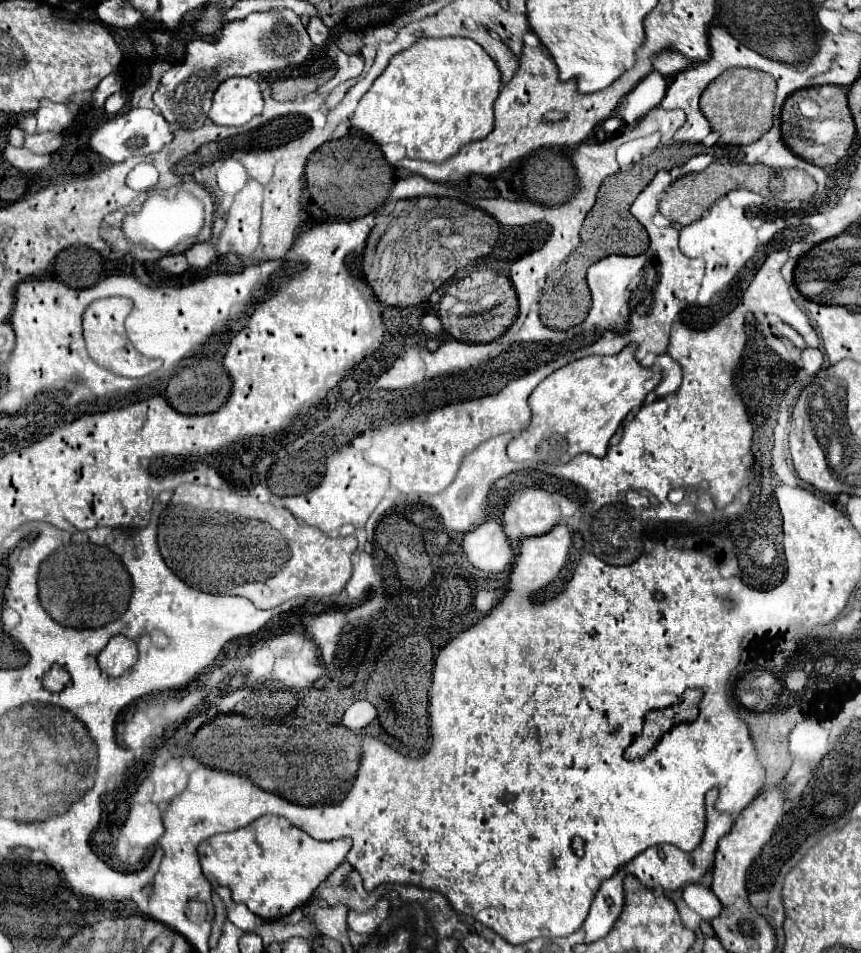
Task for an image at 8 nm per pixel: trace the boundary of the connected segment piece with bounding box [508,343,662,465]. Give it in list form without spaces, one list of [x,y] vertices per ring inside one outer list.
[[[636,343],[626,345],[618,355],[590,355],[548,375],[528,397],[532,409],[530,425],[508,443],[508,457],[514,461],[568,463],[578,453],[604,457],[610,437],[628,413],[640,409],[646,395],[660,383],[662,375],[642,367],[636,359]]]

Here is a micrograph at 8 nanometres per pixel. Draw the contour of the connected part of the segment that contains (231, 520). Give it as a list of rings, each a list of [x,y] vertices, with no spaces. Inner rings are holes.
[[[182,483],[176,487],[168,507],[160,515],[158,545],[166,565],[190,587],[214,595],[242,595],[258,609],[270,609],[300,595],[326,597],[340,593],[352,575],[350,557],[358,543],[354,537],[326,537],[320,529],[298,523],[288,509],[260,503],[254,495]]]

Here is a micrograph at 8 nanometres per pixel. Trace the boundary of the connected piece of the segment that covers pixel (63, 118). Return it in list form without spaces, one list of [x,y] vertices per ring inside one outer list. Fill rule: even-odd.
[[[50,99],[40,101],[40,109],[36,111],[36,119],[38,119],[36,133],[46,133],[46,131],[62,133],[74,121],[74,117],[72,117],[72,113],[68,111],[66,105],[54,103]]]

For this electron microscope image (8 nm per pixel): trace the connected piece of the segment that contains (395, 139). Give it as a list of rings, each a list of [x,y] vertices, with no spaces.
[[[450,37],[450,39],[422,39],[410,49],[400,51],[390,59],[386,71],[374,81],[370,91],[360,99],[352,125],[374,137],[378,145],[400,143],[406,147],[410,159],[424,159],[442,163],[454,157],[462,145],[486,139],[494,127],[494,101],[502,89],[502,73],[496,61],[472,39]]]

